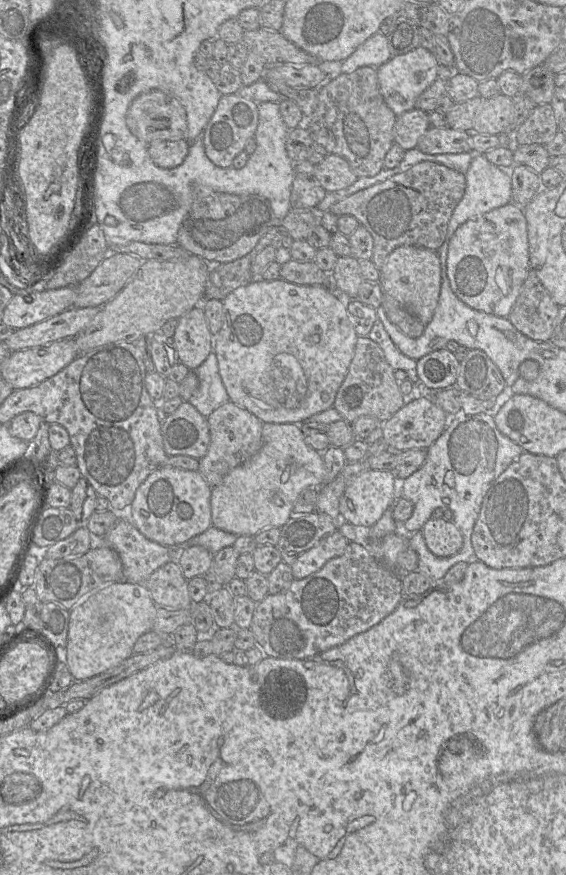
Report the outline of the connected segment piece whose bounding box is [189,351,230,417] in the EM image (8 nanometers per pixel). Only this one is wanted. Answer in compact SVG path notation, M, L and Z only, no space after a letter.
M211 351L206 360L193 370L199 380L199 388L189 402L205 417L230 401L219 373L216 353Z

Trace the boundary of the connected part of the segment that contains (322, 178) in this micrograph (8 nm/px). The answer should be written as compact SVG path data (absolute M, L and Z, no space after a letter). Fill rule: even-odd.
M329 154L322 162L315 165L312 177L326 192L347 188L358 179L349 163L343 157L335 154Z

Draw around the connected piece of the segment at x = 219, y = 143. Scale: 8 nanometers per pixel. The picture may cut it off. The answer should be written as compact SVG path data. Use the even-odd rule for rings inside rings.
M237 93L221 95L218 105L207 123L202 142L207 157L218 167L232 167L234 158L244 150L246 142L255 135L258 126L258 104Z

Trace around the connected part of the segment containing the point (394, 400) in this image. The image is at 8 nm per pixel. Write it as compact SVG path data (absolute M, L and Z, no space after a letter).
M358 336L355 354L350 363L347 375L342 382L333 407L341 414L342 420L352 424L361 416L373 416L381 423L391 418L406 403L406 397L401 393L398 381L395 378L395 370L387 362L383 350L368 336Z

